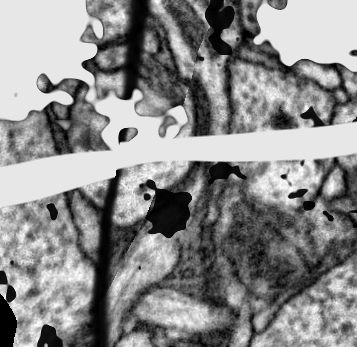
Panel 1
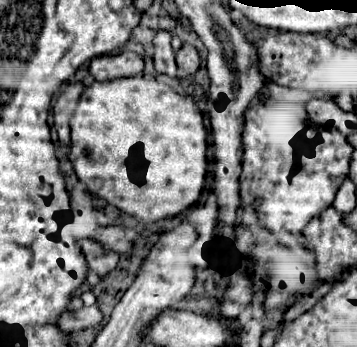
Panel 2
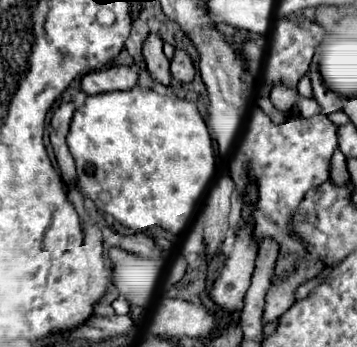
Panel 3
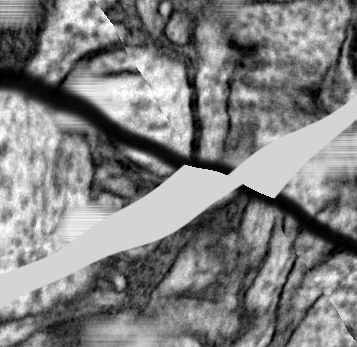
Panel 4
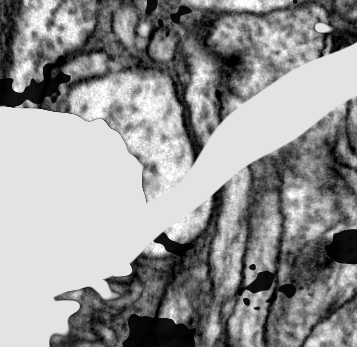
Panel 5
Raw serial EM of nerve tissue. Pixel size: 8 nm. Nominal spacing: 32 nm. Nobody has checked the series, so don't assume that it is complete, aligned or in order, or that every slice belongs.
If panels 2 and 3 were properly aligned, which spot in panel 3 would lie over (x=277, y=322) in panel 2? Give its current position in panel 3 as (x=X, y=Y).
(x=281, y=305)

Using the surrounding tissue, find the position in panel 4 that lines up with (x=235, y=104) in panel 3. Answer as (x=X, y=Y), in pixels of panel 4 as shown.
(x=218, y=67)

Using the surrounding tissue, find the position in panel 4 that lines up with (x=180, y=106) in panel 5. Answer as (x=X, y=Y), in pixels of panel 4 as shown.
(x=190, y=89)

